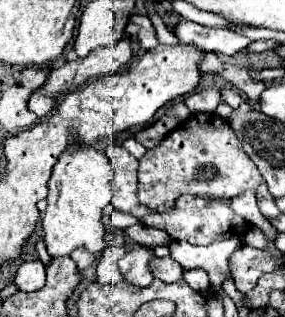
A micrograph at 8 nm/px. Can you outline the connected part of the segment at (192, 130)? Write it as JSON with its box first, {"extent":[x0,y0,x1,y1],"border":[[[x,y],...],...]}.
{"extent":[138,113,264,213],"border":[[[214,113],[190,115],[160,145],[138,161],[138,201],[156,213],[170,213],[180,195],[214,195],[234,199],[244,191],[256,191],[264,179],[254,161],[242,149],[242,141],[230,123]]]}

